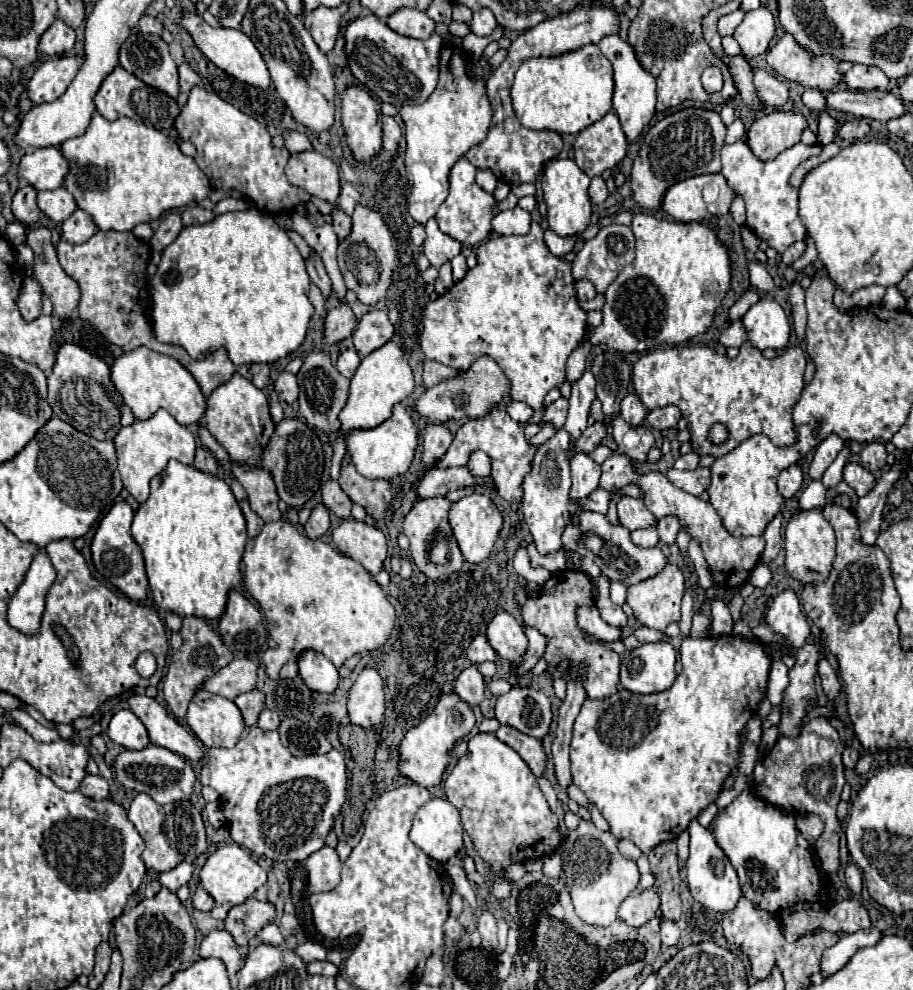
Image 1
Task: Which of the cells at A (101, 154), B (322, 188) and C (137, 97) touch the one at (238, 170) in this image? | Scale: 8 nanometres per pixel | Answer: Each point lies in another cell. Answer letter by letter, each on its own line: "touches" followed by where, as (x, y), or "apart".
A: touches (203, 172)
B: touches (293, 183)
C: touches (178, 113)

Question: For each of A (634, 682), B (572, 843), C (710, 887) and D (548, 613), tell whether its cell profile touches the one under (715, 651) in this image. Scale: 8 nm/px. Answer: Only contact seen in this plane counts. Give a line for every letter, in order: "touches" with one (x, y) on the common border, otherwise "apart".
A: touches (649, 693)
B: touches (613, 835)
C: touches (690, 822)
D: touches (605, 697)

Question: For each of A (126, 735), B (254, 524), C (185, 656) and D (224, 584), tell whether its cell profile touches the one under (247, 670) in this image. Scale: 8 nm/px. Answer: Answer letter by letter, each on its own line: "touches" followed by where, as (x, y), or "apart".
A: apart
B: apart
C: touches (214, 672)
D: apart

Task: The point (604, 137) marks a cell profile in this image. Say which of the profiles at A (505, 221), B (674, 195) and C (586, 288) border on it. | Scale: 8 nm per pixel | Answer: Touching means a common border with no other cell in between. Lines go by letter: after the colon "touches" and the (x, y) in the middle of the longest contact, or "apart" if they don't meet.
A: apart
B: apart
C: apart

